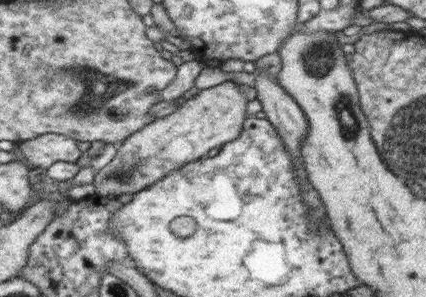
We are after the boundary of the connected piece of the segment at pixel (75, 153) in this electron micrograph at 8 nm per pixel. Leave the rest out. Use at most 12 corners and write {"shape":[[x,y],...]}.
{"shape":[[48,133],[19,142],[35,170],[83,155],[67,134]]}

